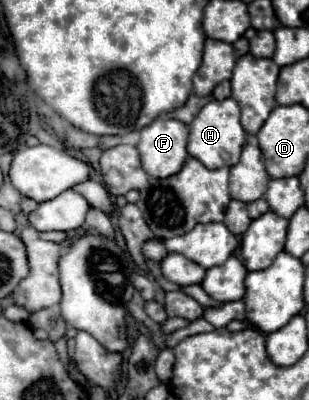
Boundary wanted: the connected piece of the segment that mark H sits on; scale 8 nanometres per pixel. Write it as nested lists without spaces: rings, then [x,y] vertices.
[[[232,98],[210,100],[190,124],[188,152],[192,158],[200,160],[206,168],[222,168],[236,164],[244,142],[246,142],[246,132],[240,124],[240,106]]]

